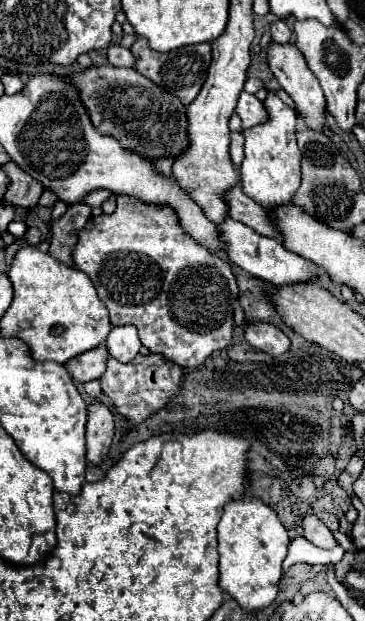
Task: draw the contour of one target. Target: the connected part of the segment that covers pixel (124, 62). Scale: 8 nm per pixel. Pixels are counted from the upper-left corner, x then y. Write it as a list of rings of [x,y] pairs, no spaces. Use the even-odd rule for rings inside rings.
[[[116,44],[116,46],[108,48],[108,62],[112,66],[116,66],[116,68],[132,68],[136,60],[134,60],[134,56],[132,56],[132,52],[128,48]]]

